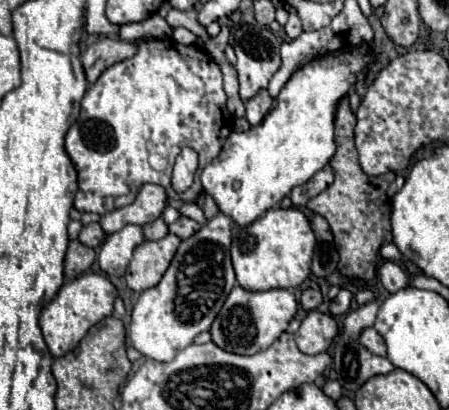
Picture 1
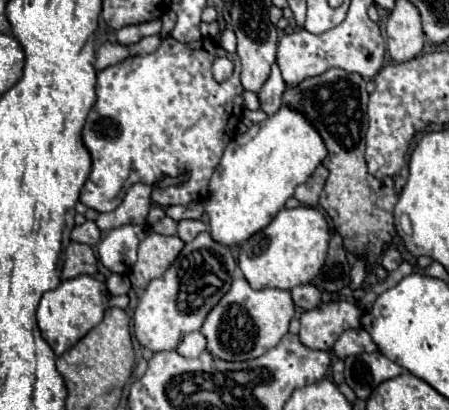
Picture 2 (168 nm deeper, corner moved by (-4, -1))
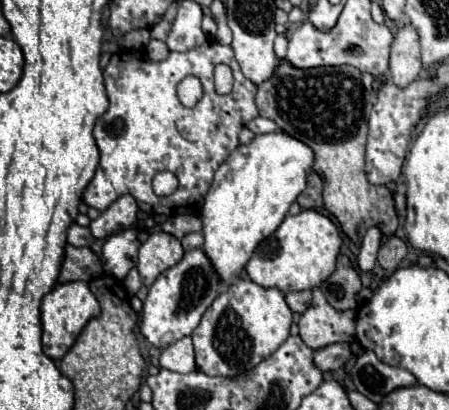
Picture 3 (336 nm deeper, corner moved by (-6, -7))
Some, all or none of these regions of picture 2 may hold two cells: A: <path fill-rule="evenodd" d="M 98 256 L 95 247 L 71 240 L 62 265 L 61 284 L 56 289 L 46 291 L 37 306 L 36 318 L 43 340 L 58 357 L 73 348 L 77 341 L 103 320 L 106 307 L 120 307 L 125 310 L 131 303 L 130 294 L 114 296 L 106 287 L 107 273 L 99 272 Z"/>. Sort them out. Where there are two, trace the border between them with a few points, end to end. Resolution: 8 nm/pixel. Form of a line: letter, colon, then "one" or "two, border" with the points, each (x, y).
A: two, border (62, 280), (79, 274), (90, 274), (105, 282)

